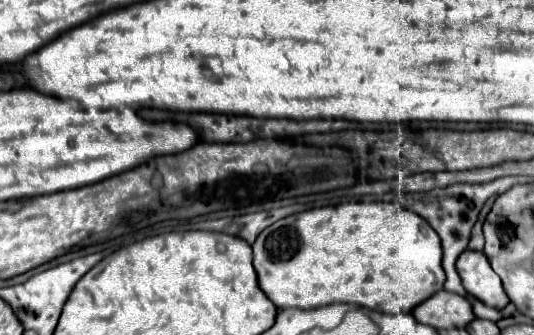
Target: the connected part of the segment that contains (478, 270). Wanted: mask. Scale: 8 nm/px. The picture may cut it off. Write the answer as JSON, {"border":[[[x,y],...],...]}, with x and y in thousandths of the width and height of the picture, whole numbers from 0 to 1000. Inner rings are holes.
{"border":[[[871,746],[852,788],[867,860],[890,884],[893,896],[901,896],[912,913],[923,919],[946,919],[953,907],[953,890],[938,854],[934,824],[923,812],[923,800],[916,794],[916,776],[904,752],[890,752],[890,746]]]}

